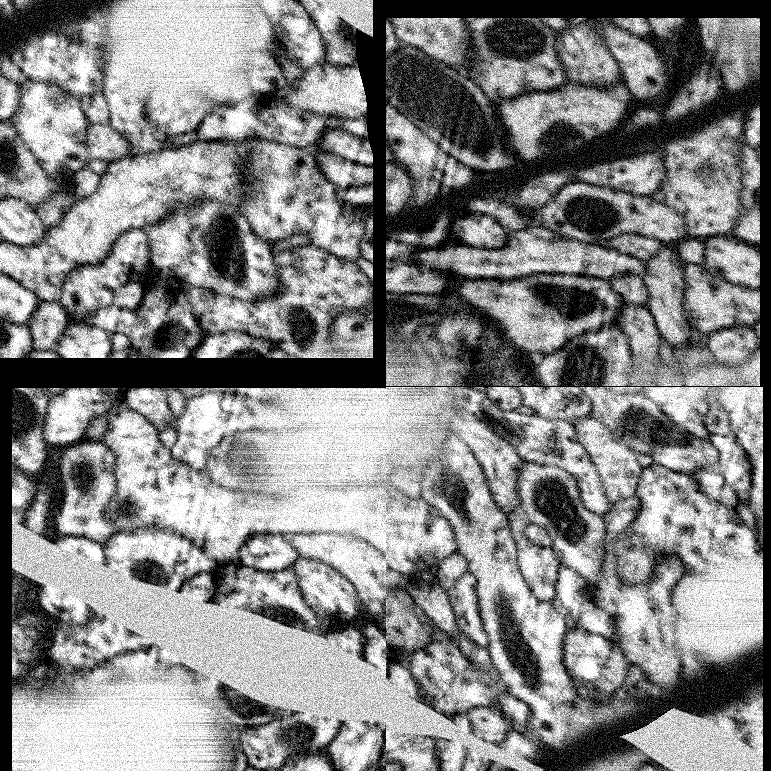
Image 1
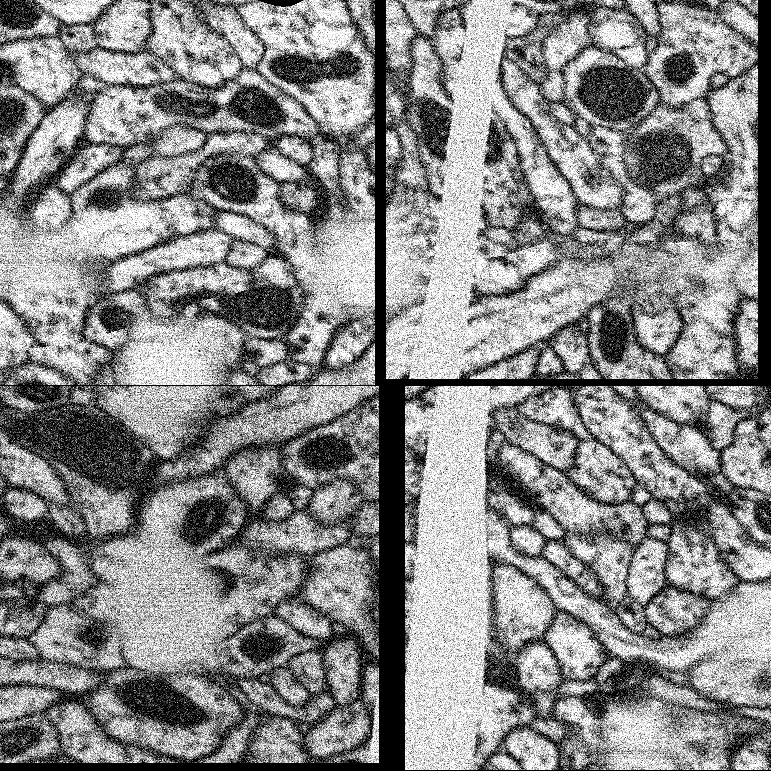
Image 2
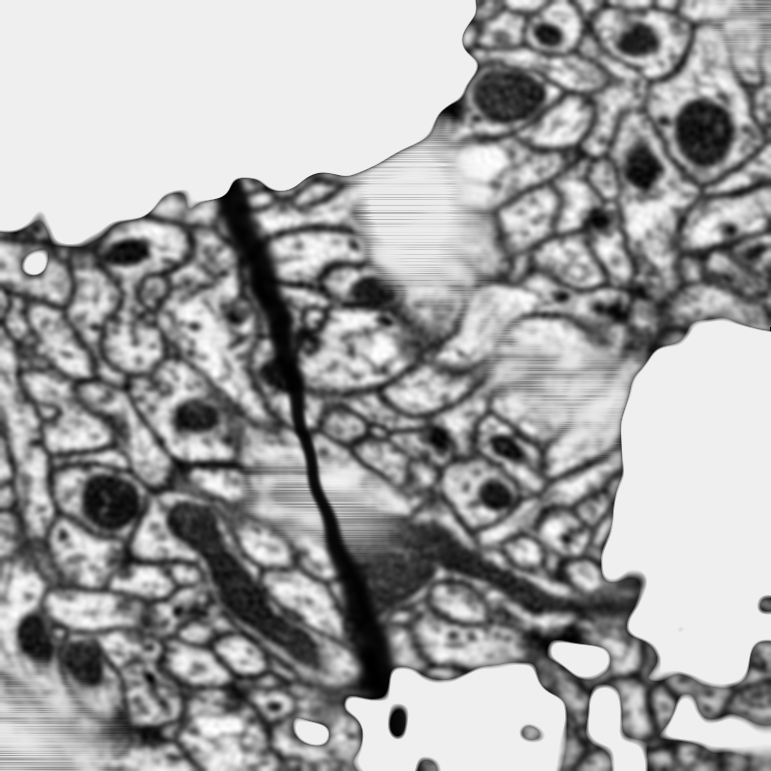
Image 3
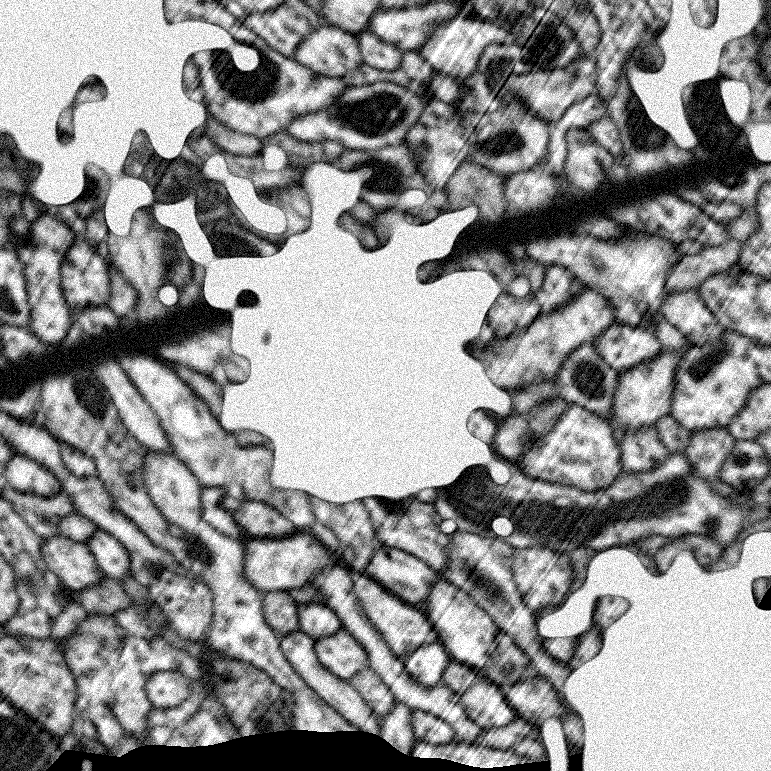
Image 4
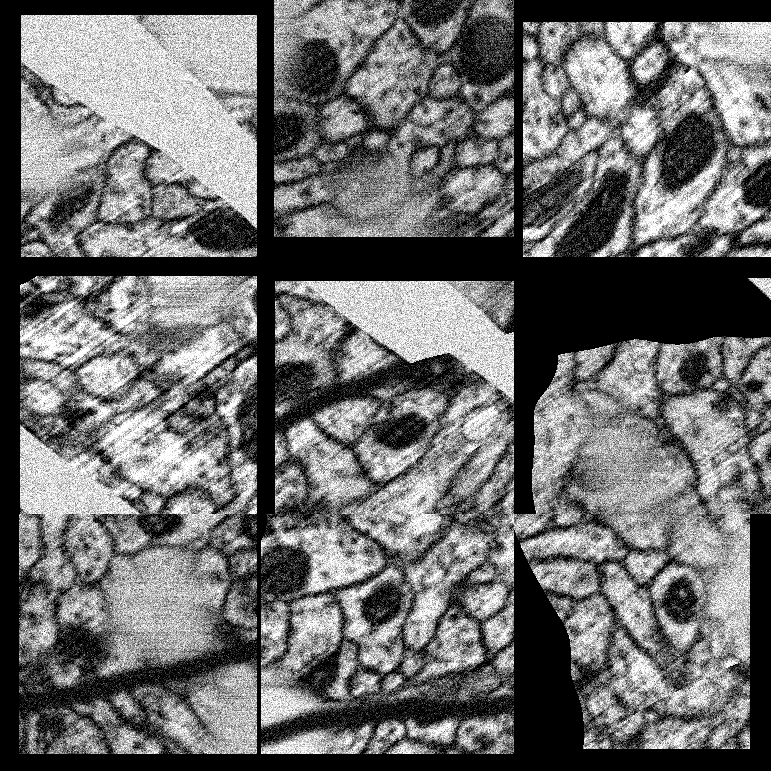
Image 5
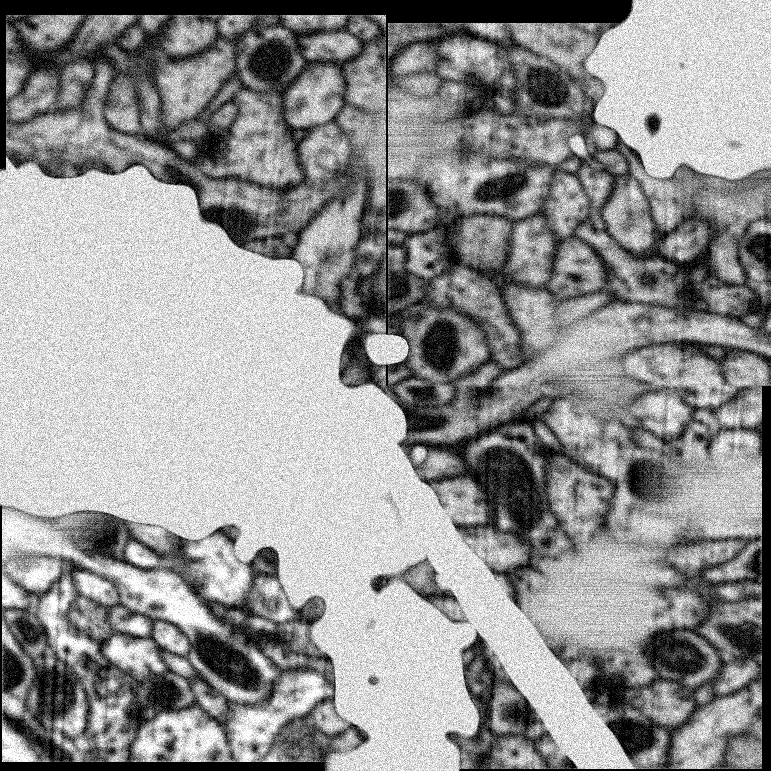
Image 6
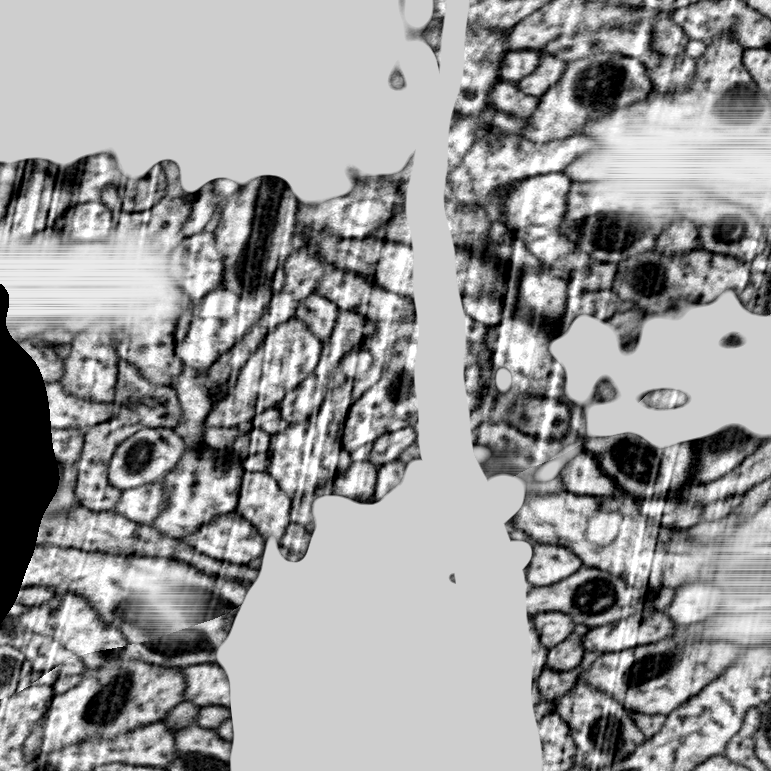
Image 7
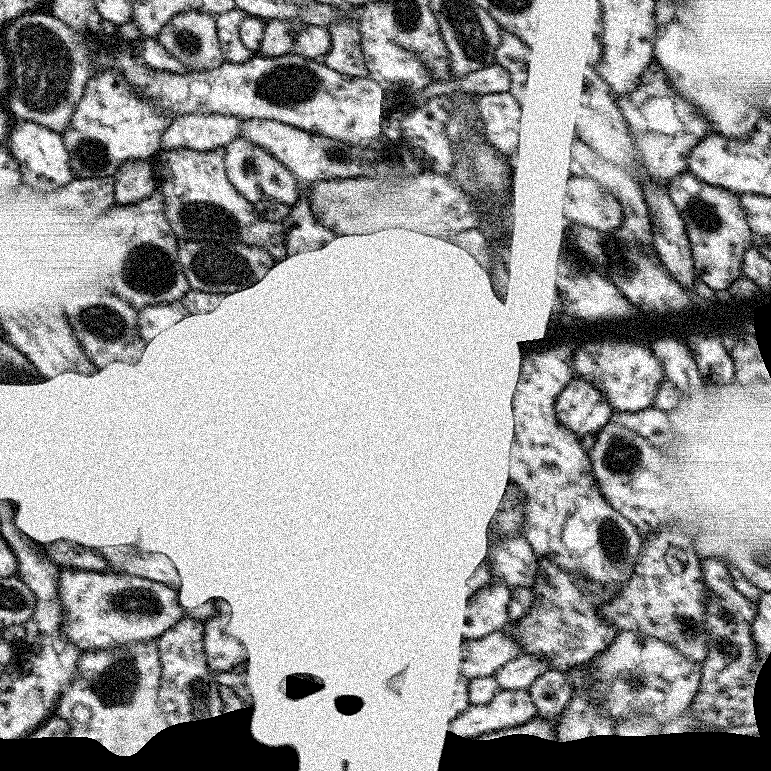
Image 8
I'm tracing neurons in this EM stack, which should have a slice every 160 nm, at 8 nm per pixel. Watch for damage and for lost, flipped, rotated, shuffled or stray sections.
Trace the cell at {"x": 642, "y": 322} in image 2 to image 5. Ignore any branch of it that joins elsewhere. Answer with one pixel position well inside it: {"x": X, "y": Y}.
{"x": 482, "y": 600}

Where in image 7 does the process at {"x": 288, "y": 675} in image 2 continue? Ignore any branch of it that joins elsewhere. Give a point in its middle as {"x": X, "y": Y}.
{"x": 568, "y": 655}

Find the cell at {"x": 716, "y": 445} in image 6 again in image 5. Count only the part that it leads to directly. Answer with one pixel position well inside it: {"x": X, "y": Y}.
{"x": 42, "y": 399}

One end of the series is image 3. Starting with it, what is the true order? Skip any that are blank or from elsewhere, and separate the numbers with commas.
3, 4, 6, 5, 8, 1, 7, 2

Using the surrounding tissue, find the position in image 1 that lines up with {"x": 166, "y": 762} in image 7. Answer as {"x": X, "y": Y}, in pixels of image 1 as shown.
{"x": 187, "y": 339}

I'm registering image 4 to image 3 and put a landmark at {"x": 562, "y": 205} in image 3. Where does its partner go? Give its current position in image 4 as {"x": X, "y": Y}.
{"x": 577, "y": 165}

